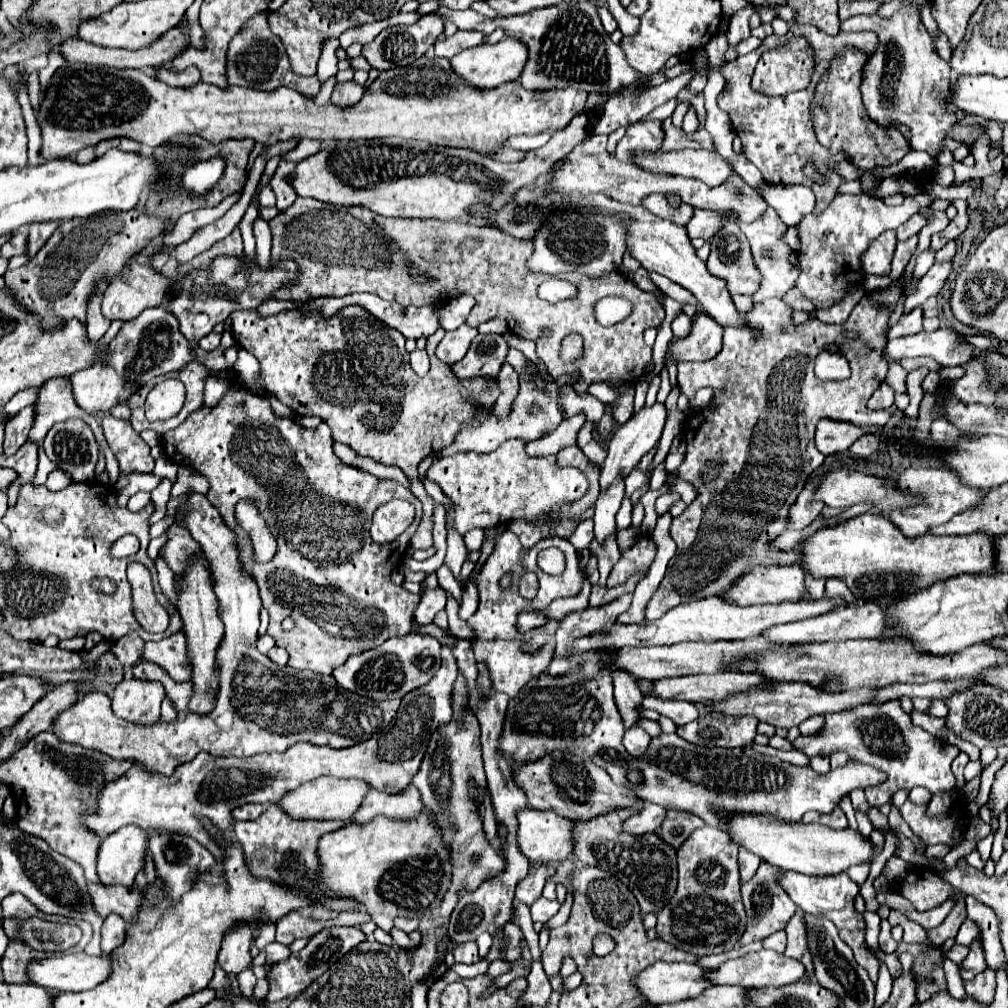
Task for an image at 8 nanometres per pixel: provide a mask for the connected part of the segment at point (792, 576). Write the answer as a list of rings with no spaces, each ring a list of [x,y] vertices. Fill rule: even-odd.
[[[800,565],[756,567],[754,571],[742,575],[722,597],[736,605],[786,603],[808,597],[808,589]]]

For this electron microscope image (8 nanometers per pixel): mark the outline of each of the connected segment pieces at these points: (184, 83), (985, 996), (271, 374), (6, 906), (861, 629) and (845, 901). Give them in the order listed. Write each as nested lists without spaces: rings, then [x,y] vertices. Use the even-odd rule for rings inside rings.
[[[188,67],[184,71],[156,71],[156,79],[172,85],[172,87],[190,87],[200,81],[200,71],[196,67]]]
[[[987,968],[974,979],[964,981],[964,988],[967,995],[974,997],[979,1003],[990,1005],[994,1001],[996,989],[995,971]]]
[[[356,305],[342,309],[342,313],[330,319],[318,315],[302,315],[294,309],[272,317],[258,317],[254,311],[234,311],[230,319],[234,323],[232,335],[236,343],[252,353],[260,363],[260,385],[264,391],[274,395],[280,403],[288,405],[294,415],[320,417],[332,429],[334,441],[344,443],[356,453],[372,457],[384,465],[398,465],[412,479],[411,492],[422,501],[423,514],[420,527],[410,540],[410,548],[432,547],[434,501],[418,479],[416,467],[424,457],[448,447],[460,433],[462,423],[478,427],[480,419],[486,415],[494,415],[498,419],[510,415],[510,405],[520,389],[518,373],[514,367],[504,363],[498,373],[498,381],[458,381],[454,371],[438,361],[432,347],[432,375],[422,379],[412,371],[408,363],[402,333],[370,317],[370,313]]]
[[[12,893],[8,897],[2,899],[3,916],[2,919],[8,917],[20,917],[20,919],[28,919],[28,917],[38,917],[41,919],[52,919],[52,921],[70,921],[60,915],[46,915],[40,909],[34,909],[34,905],[30,905],[30,901],[26,901],[26,897],[22,897],[20,893]]]
[[[864,603],[864,605],[846,605],[838,607],[830,613],[824,613],[814,619],[794,621],[786,625],[778,625],[772,629],[766,629],[762,633],[768,641],[780,641],[780,643],[818,643],[818,641],[846,641],[846,639],[876,639],[878,633],[886,627],[886,611],[878,607],[876,603]]]
[[[782,873],[780,883],[788,891],[792,901],[804,913],[810,913],[816,917],[826,917],[838,929],[864,931],[866,933],[866,921],[864,921],[862,913],[858,913],[854,909],[854,897],[858,895],[858,885],[854,881],[850,881],[850,877],[846,873],[838,873],[838,875],[830,875],[830,877],[806,877],[800,873]]]

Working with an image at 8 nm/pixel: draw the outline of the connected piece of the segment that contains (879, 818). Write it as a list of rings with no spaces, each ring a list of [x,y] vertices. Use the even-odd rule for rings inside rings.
[[[870,807],[870,809],[868,809],[868,817],[870,817],[870,821],[874,823],[876,829],[886,829],[886,827],[888,827],[888,817],[886,817],[884,813],[880,813],[880,809]]]

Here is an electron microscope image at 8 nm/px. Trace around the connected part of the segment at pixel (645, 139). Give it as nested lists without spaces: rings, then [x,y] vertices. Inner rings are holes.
[[[660,121],[634,123],[628,127],[626,135],[618,141],[614,157],[630,163],[630,153],[642,153],[642,149],[658,149],[662,143]]]

